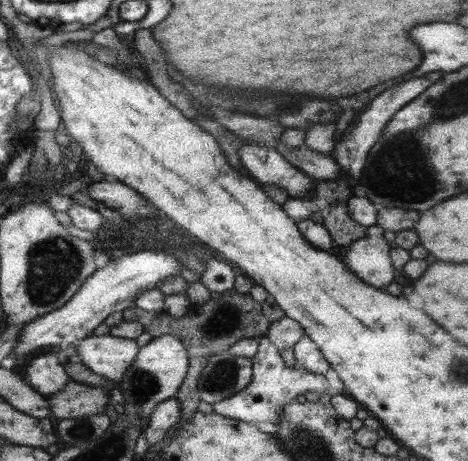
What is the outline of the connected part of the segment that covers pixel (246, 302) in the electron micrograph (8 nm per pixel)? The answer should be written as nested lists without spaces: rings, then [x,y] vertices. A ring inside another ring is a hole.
[[[231,288],[222,293],[219,299],[211,299],[207,304],[192,304],[183,317],[172,317],[168,312],[147,312],[137,305],[133,304],[129,308],[122,310],[122,320],[132,320],[145,326],[145,332],[153,338],[164,335],[178,337],[185,342],[186,349],[189,350],[189,370],[186,374],[186,380],[179,387],[176,399],[181,407],[180,419],[177,424],[183,424],[188,418],[191,418],[197,411],[197,405],[201,401],[197,388],[198,378],[201,376],[204,366],[207,364],[210,356],[228,351],[239,340],[251,338],[261,339],[266,337],[270,331],[271,320],[262,312],[262,303],[255,300],[250,293],[237,292]]]

